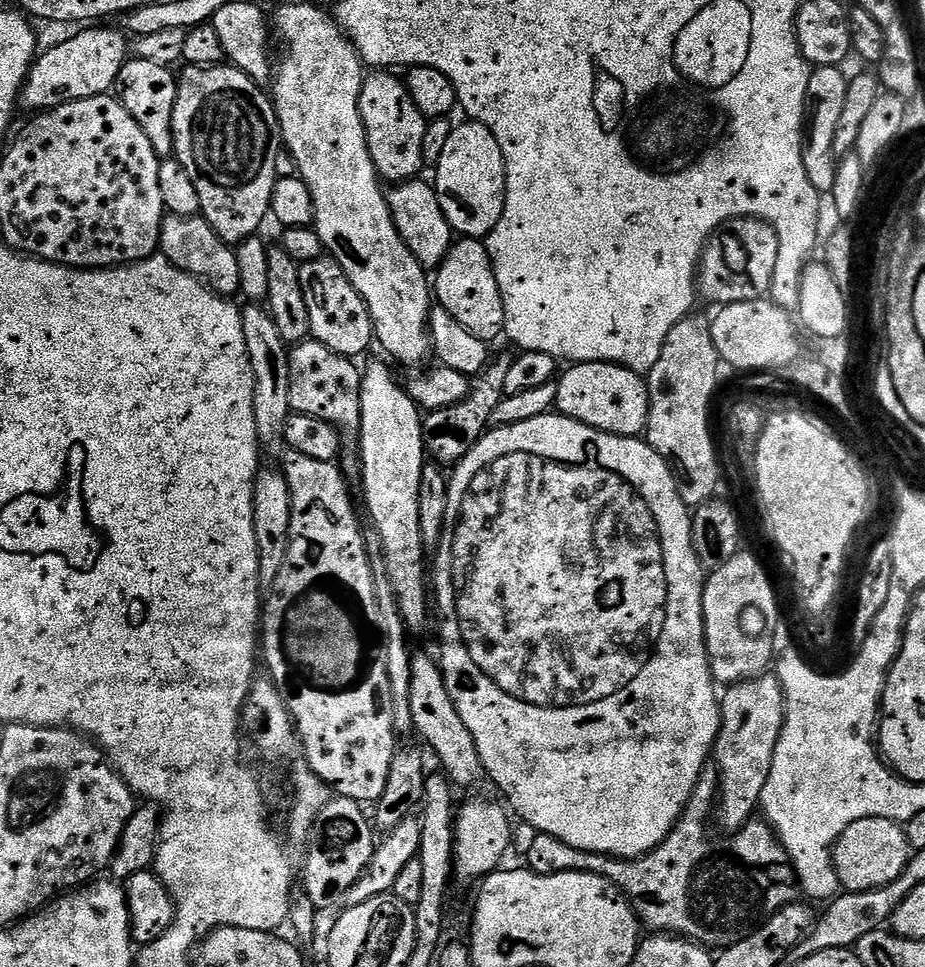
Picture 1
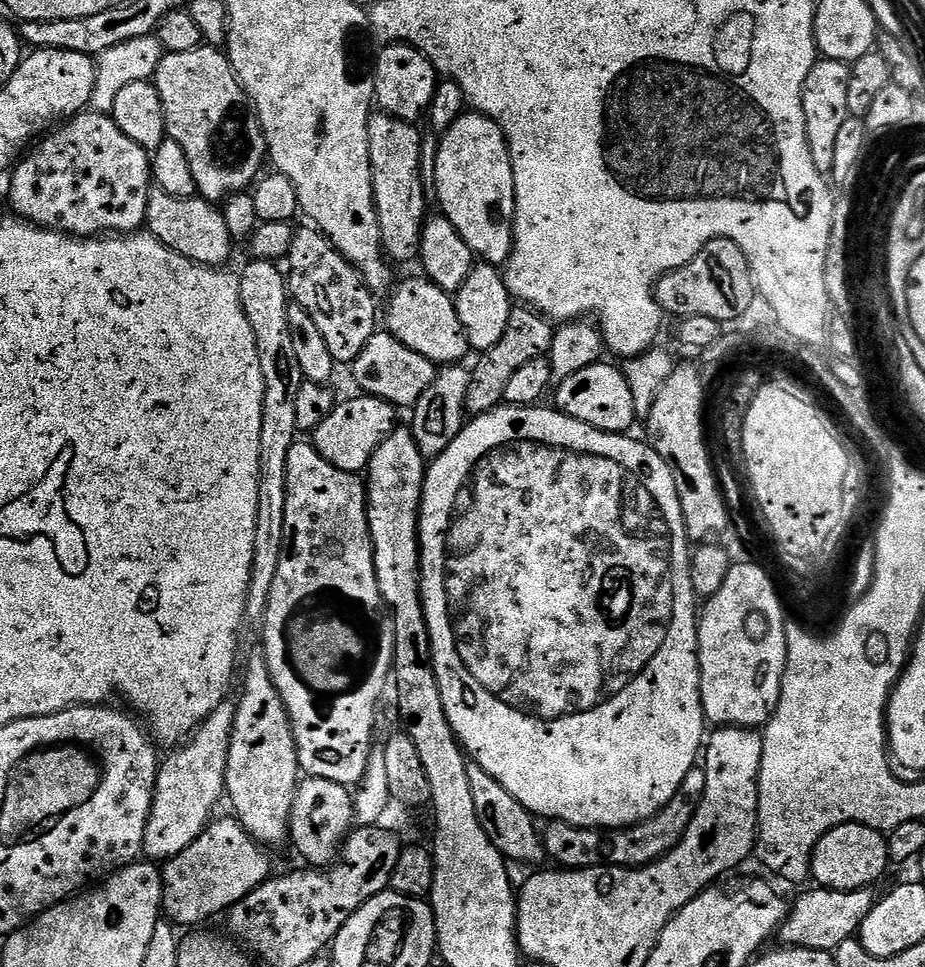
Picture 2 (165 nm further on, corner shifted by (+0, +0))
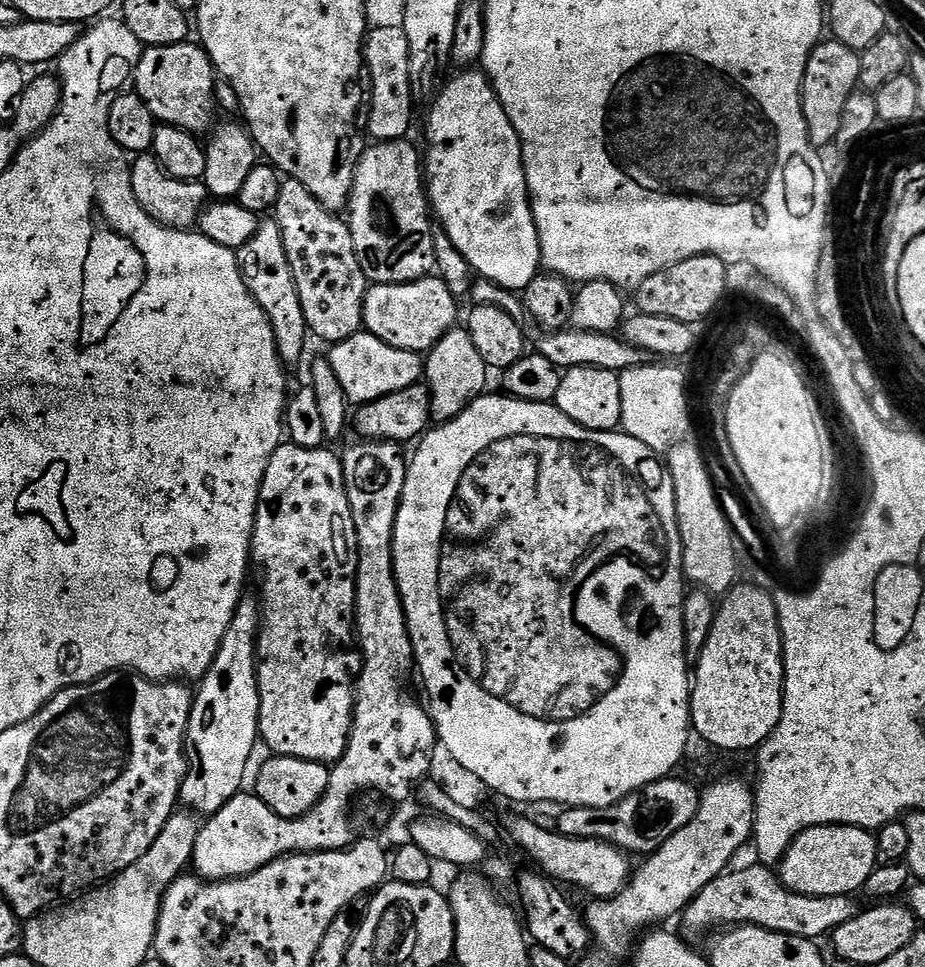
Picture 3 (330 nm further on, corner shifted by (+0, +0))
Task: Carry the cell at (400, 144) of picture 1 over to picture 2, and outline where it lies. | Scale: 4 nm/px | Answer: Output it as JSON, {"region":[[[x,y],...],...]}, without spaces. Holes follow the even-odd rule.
{"region":[[[377,111],[368,118],[368,141],[376,213],[382,230],[382,246],[389,261],[415,261],[420,254],[420,235],[426,219],[426,199],[420,173],[424,136],[410,120],[399,120],[386,112]]]}

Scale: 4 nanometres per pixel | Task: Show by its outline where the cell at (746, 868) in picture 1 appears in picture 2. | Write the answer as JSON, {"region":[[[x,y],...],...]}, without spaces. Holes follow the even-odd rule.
{"region":[[[697,766],[690,770],[690,774],[686,774],[678,794],[674,794],[674,798],[670,798],[670,802],[662,806],[662,810],[628,828],[579,828],[570,822],[548,820],[543,825],[542,833],[545,855],[549,861],[552,859],[556,863],[553,865],[564,870],[609,864],[619,868],[643,868],[645,864],[659,860],[671,848],[678,846],[705,790],[706,774],[703,767]]]}

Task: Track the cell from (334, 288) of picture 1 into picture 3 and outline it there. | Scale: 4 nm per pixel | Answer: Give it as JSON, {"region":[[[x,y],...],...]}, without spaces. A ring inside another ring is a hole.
{"region":[[[291,178],[280,185],[274,219],[282,230],[282,246],[286,246],[286,258],[294,270],[294,286],[298,286],[298,302],[302,302],[309,333],[331,346],[362,331],[364,299],[370,285],[362,274],[347,219],[326,210],[302,182]]]}

